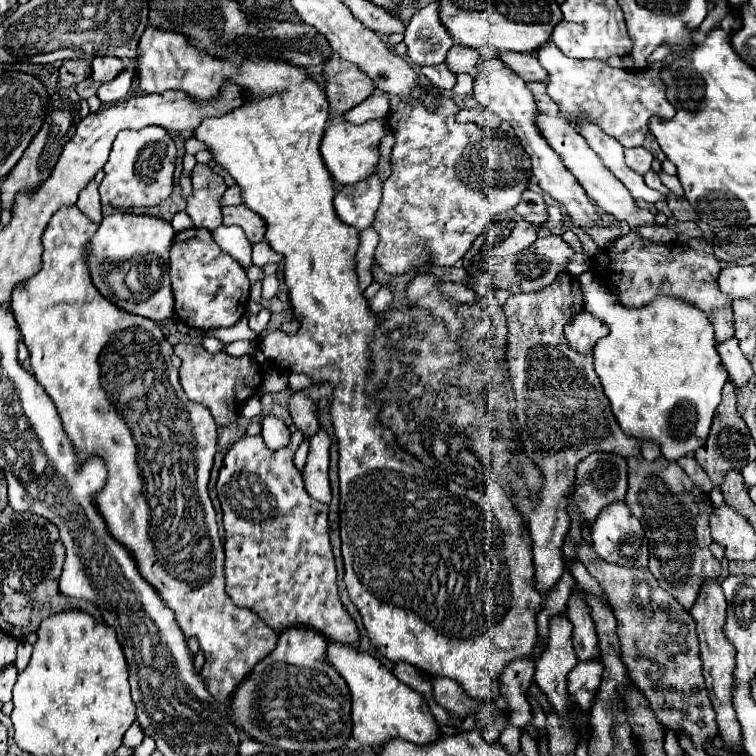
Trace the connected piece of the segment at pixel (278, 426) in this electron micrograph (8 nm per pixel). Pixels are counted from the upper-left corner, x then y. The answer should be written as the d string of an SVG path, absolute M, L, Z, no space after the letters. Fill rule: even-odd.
M265 415L261 419L261 429L263 429L261 435L265 439L265 445L269 449L281 449L281 447L285 447L289 443L291 433L289 433L287 425L281 419L277 419L273 415Z

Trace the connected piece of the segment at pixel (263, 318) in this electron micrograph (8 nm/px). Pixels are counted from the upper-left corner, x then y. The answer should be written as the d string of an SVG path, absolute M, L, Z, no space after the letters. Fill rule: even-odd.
M263 309L257 317L251 317L249 319L249 327L255 331L255 333L263 333L265 331L265 327L267 327L267 323L269 323L269 311L267 309Z

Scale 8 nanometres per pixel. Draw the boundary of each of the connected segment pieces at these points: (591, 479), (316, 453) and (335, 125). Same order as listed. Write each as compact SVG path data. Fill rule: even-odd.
M593 453L585 457L577 465L577 479L575 479L575 501L579 505L579 511L587 521L595 521L599 511L607 507L613 501L625 499L627 493L627 459L613 453Z
M321 429L309 441L309 455L303 469L303 483L307 493L321 503L331 503L331 487L329 487L329 435Z
M343 117L331 121L329 127L325 129L325 135L321 141L321 157L323 157L329 173L333 175L333 179L341 185L351 185L351 183L365 179L365 175L371 175L375 171L375 165L379 159L379 143L381 143L383 135L387 135L385 119L373 119L373 121L367 121L361 125L349 123Z

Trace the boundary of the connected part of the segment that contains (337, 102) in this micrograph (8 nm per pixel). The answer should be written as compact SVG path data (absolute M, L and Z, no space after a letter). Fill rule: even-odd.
M331 55L323 63L323 83L325 93L331 107L331 117L339 117L365 101L373 91L373 83L363 71L357 71L351 63L339 59L339 55Z

